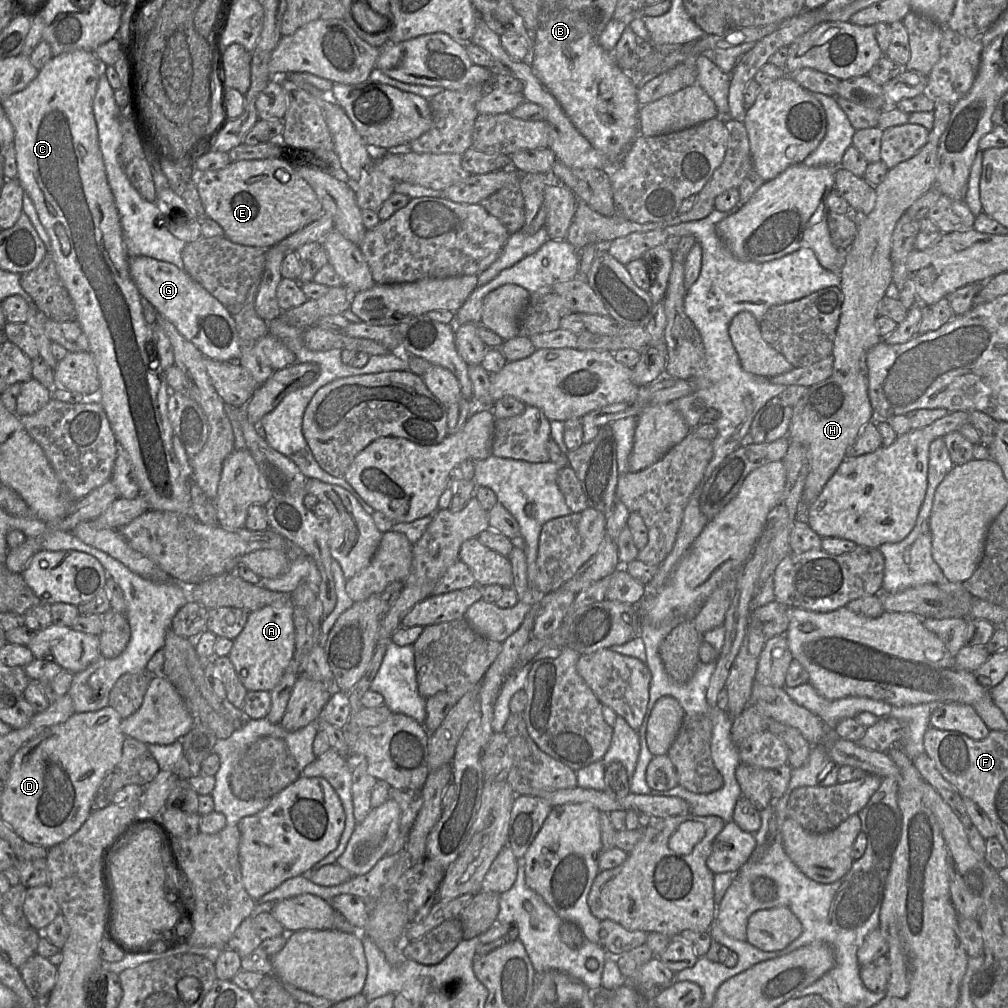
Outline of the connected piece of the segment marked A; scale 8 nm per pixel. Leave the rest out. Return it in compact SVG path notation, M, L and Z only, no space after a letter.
M290 601L282 607L265 606L250 612L243 630L233 640L233 646L227 656L248 692L271 692L287 670L294 651L295 628L293 606Z

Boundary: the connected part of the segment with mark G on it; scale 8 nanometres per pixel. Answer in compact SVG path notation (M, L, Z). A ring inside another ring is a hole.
M129 256L129 272L140 295L171 322L201 354L220 362L236 362L240 356L239 336L233 316L204 287L172 263L145 256Z

